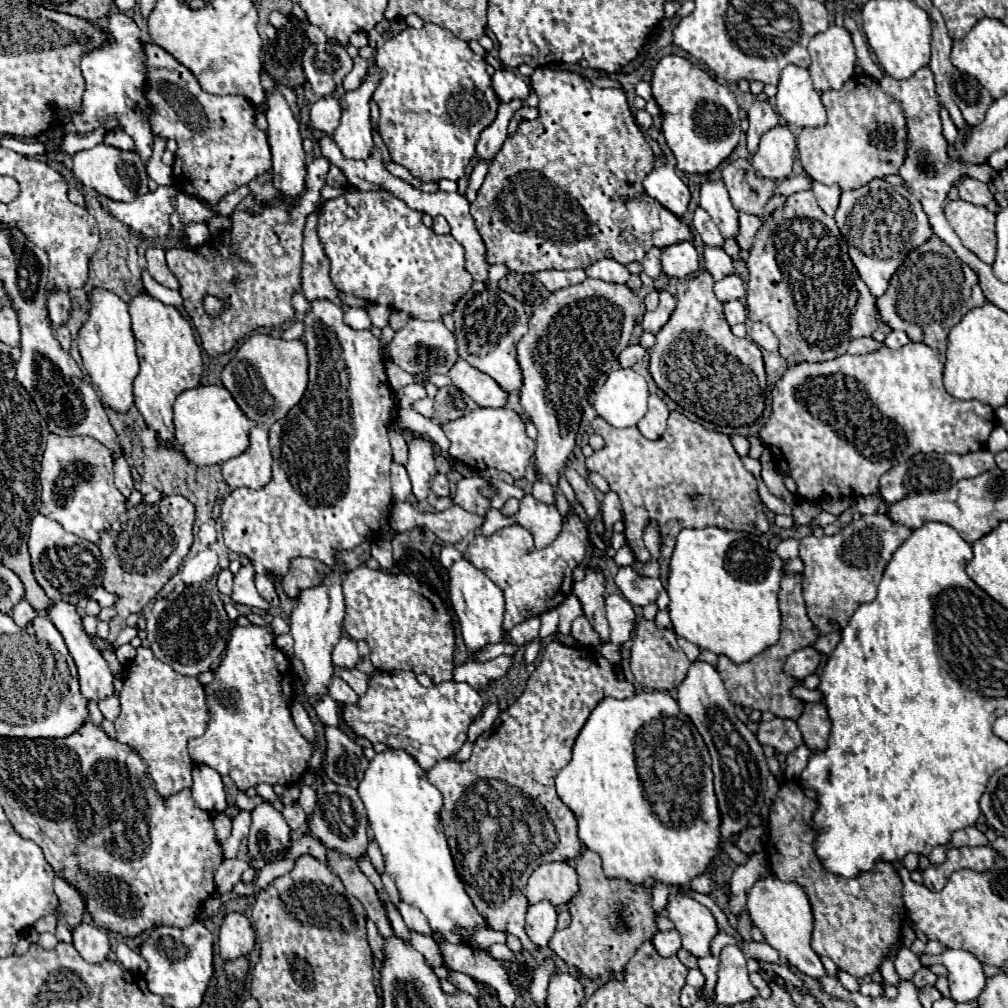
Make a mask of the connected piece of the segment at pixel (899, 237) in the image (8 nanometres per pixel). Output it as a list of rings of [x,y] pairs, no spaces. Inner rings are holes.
[[[874,179],[860,189],[844,191],[834,219],[848,243],[854,267],[876,297],[886,291],[890,277],[902,265],[906,255],[932,237],[932,227],[928,225],[920,201],[906,187],[890,185],[884,179]]]

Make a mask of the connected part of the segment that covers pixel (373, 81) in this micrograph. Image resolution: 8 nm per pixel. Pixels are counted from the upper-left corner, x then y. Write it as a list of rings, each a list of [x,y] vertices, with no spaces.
[[[370,67],[366,81],[354,89],[346,91],[340,97],[342,119],[334,131],[334,141],[348,159],[366,159],[374,147],[372,141],[372,125],[370,125],[370,109],[368,103],[372,93],[380,81],[380,69]]]

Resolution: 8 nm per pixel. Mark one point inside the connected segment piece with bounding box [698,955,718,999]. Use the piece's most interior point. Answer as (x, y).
(709, 965)

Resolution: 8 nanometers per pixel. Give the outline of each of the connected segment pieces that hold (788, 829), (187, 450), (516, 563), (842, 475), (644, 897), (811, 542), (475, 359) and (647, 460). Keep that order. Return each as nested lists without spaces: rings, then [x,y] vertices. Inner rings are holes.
[[[784,783],[776,801],[768,807],[768,863],[780,881],[796,881],[810,897],[814,911],[812,949],[830,957],[840,971],[856,979],[880,971],[884,959],[896,959],[900,929],[904,921],[902,881],[892,863],[878,863],[874,871],[852,879],[830,873],[814,853],[814,831],[810,827],[816,801],[808,799],[798,785]]]
[[[198,385],[180,393],[174,405],[174,445],[192,465],[220,465],[248,447],[248,431],[256,423],[248,419],[232,395],[218,385]]]
[[[574,469],[566,471],[568,483],[572,485],[576,499],[582,503],[588,521],[582,521],[576,513],[568,513],[564,517],[564,525],[556,541],[544,549],[534,549],[532,535],[520,525],[504,527],[496,531],[492,537],[476,535],[476,539],[470,543],[470,563],[486,573],[490,581],[494,581],[506,597],[506,613],[504,613],[504,629],[510,631],[514,625],[538,617],[550,609],[556,609],[570,593],[572,593],[572,571],[584,561],[586,549],[588,549],[588,525],[600,515],[600,505],[596,501],[596,495],[588,481],[580,477]]]
[[[908,343],[900,349],[890,349],[886,345],[882,345],[880,349],[866,353],[866,355],[840,355],[832,361],[822,361],[822,363],[798,363],[794,367],[788,367],[788,371],[776,381],[774,389],[772,389],[772,413],[768,417],[768,421],[764,423],[764,427],[760,429],[760,441],[772,451],[772,459],[776,463],[776,467],[792,477],[798,485],[796,489],[796,497],[802,501],[814,501],[818,503],[824,497],[832,497],[832,499],[844,499],[844,497],[866,497],[870,493],[876,493],[880,489],[880,477],[884,473],[888,473],[888,469],[908,461],[912,455],[916,453],[968,453],[968,451],[978,451],[986,447],[988,435],[996,425],[996,417],[994,411],[988,405],[982,405],[980,401],[960,401],[950,397],[944,391],[942,385],[942,367],[944,367],[944,359],[942,355],[928,347],[926,343]]]
[[[584,849],[580,853],[576,861],[576,873],[580,891],[568,903],[572,921],[566,929],[552,935],[548,947],[562,961],[566,961],[580,979],[618,975],[624,971],[624,965],[628,965],[628,961],[634,957],[636,949],[644,941],[652,941],[652,937],[658,933],[656,911],[650,905],[656,881],[646,879],[642,885],[636,885],[626,879],[606,877],[600,857],[590,849]]]
[[[874,513],[848,523],[836,535],[808,535],[800,541],[800,559],[804,563],[804,603],[818,635],[842,631],[862,603],[876,599],[876,587],[882,579],[886,563],[900,543],[910,537],[910,533],[912,531],[904,525],[896,525],[886,515]]]
[[[476,281],[458,301],[452,317],[456,323],[458,355],[472,367],[490,375],[506,393],[520,393],[522,373],[516,361],[516,343],[528,331],[528,315],[522,303],[496,285]]]
[[[680,411],[670,413],[668,429],[666,433],[650,441],[646,439],[638,427],[626,427],[626,429],[616,429],[608,425],[602,417],[596,417],[592,421],[592,427],[596,429],[598,435],[604,439],[604,447],[600,451],[594,451],[592,457],[586,459],[586,467],[590,471],[600,473],[606,477],[610,483],[610,489],[618,493],[620,503],[622,503],[622,513],[624,513],[624,535],[628,539],[628,545],[632,547],[634,555],[638,561],[648,561],[648,549],[642,541],[644,529],[648,527],[650,521],[656,521],[660,527],[660,569],[662,569],[662,579],[668,577],[670,573],[670,557],[672,549],[676,543],[676,537],[680,529],[702,529],[708,525],[716,525],[718,529],[732,529],[732,531],[746,531],[746,533],[766,533],[768,531],[768,521],[764,515],[764,505],[758,497],[758,485],[756,479],[742,467],[738,453],[734,451],[728,435],[712,431],[702,427],[700,423],[688,419]]]

